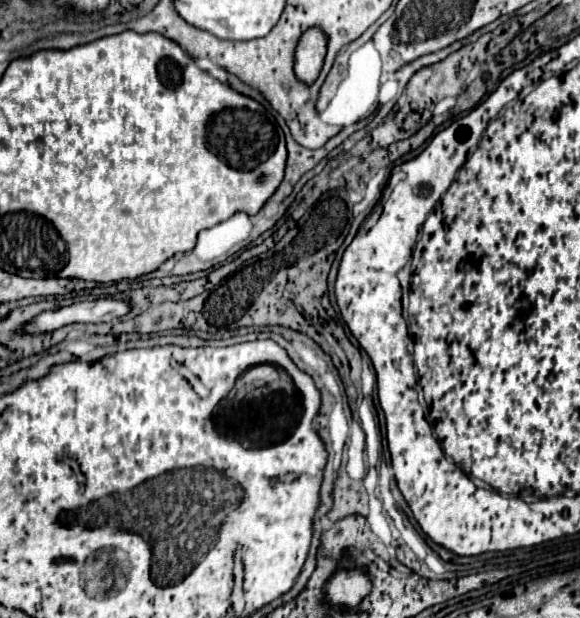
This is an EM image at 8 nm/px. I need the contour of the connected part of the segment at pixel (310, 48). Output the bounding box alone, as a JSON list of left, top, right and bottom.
[296,29,326,83]

